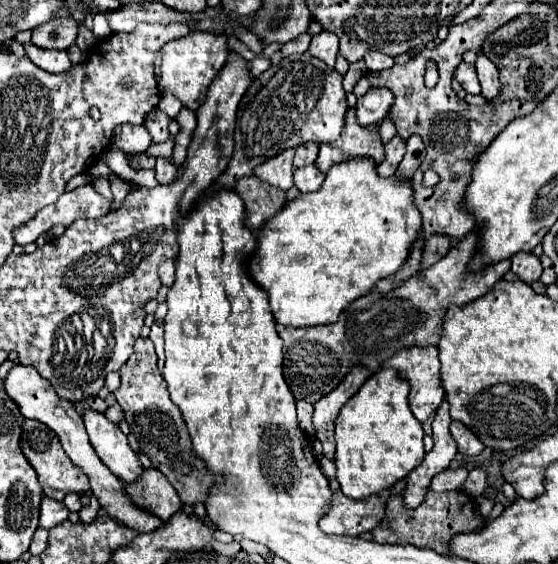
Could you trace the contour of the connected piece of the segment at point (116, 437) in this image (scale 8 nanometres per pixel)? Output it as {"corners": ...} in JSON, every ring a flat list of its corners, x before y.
{"corners":[[88,410,84,414,84,424,90,436,90,444,96,450,98,458,122,482,134,484,142,476,142,464,134,454,134,450,130,448,122,430,96,410]]}

